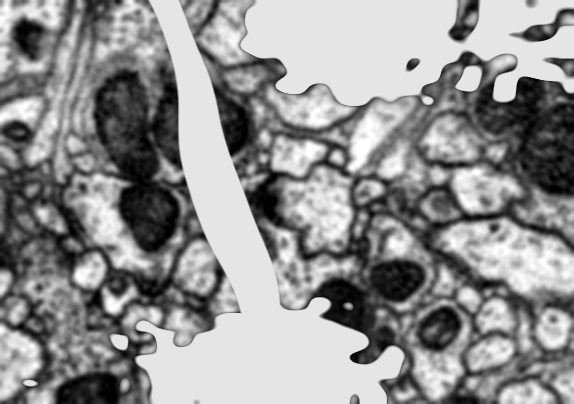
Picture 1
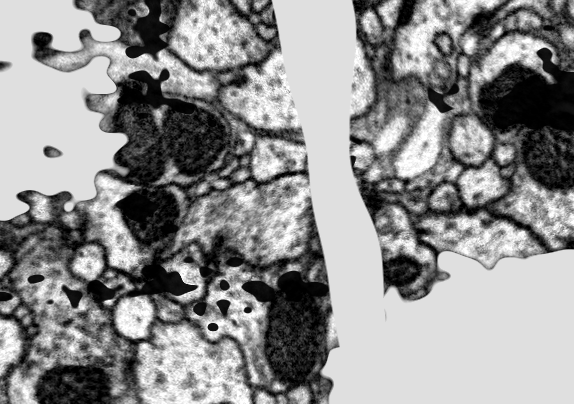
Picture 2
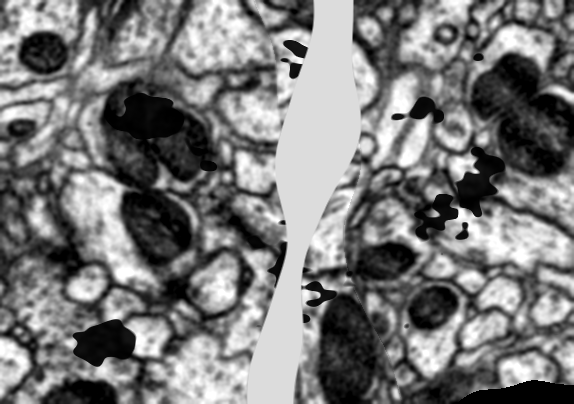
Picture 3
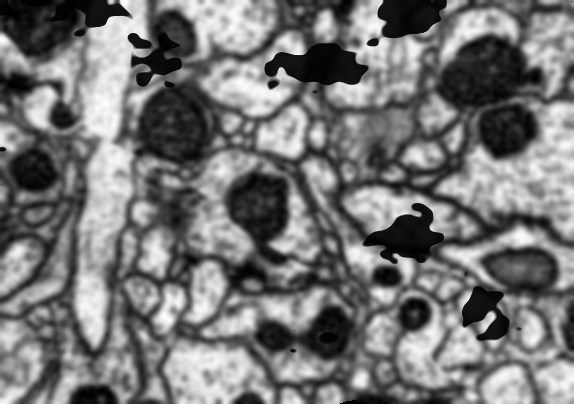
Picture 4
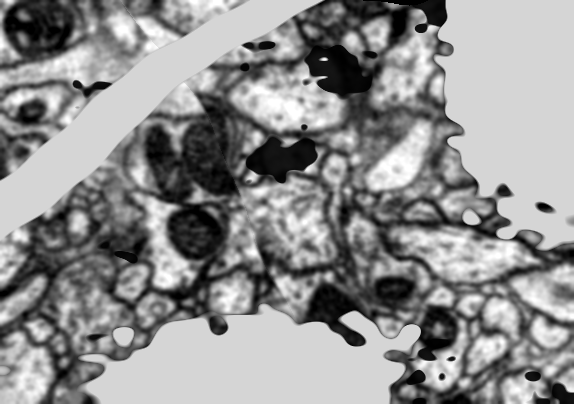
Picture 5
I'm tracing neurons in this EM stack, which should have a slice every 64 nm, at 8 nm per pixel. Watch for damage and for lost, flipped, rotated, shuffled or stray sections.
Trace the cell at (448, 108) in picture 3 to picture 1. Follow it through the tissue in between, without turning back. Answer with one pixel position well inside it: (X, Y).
(451, 141)

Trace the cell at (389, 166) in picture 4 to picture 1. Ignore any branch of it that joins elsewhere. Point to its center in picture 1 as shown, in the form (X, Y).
(436, 206)

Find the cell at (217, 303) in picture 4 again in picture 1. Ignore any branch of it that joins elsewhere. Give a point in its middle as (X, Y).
(196, 270)

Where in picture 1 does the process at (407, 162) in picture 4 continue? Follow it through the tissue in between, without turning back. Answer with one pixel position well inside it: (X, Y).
(483, 191)

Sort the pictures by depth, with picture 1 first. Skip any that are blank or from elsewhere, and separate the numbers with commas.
1, 3, 2, 5, 4

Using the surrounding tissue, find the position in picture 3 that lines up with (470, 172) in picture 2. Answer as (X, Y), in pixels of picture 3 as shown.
(454, 156)

